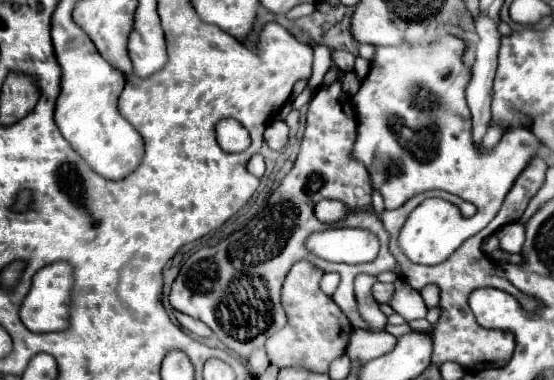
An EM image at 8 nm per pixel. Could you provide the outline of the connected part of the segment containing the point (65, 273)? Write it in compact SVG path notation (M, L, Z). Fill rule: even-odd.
M52 264L42 268L34 280L32 288L20 308L20 318L22 322L32 330L32 332L58 332L68 328L68 308L70 308L70 290L72 290L72 268L70 264Z

